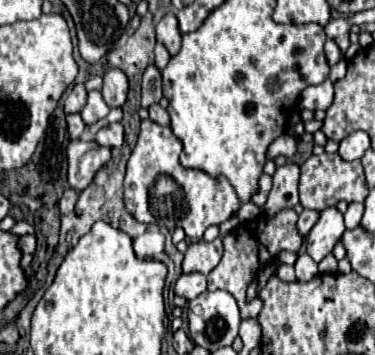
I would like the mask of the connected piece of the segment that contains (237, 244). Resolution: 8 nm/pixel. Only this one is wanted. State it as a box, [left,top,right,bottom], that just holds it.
[207,209,301,317]

